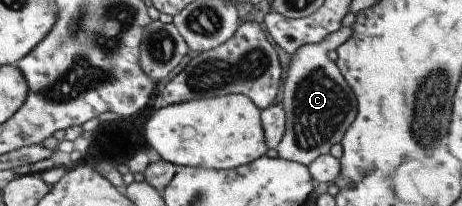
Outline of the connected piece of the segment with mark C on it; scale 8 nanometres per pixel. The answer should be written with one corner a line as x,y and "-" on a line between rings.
350,27
327,35
315,44
306,44
291,54
289,71
281,85
281,108
284,112
284,133
277,145
280,159
310,165
317,157
328,154
334,144
339,144
344,132
356,117
356,100
343,80
335,62
326,53
335,50
350,37

